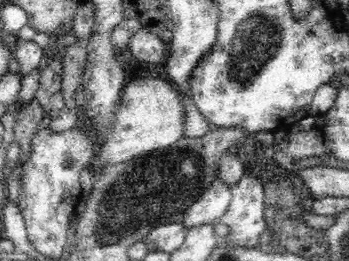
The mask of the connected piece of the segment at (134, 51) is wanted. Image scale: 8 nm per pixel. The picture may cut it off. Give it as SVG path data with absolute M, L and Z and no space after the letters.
M143 28L132 35L128 48L128 56L144 63L163 64L168 56L168 44Z

